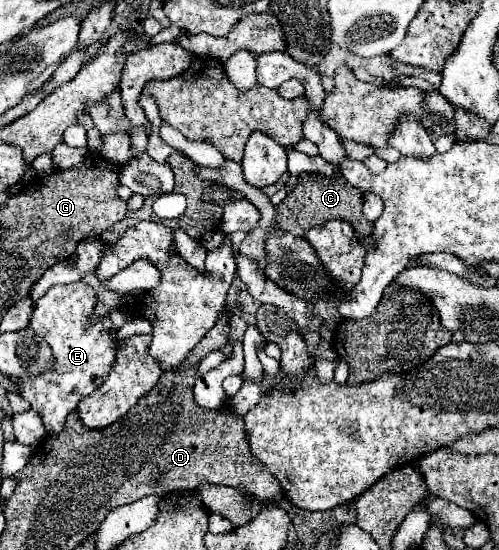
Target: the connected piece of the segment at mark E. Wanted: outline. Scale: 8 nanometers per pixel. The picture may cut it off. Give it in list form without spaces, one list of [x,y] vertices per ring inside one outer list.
[[[76,281],[70,285],[54,285],[52,289],[48,289],[32,311],[30,329],[42,333],[46,343],[52,347],[56,367],[48,373],[42,373],[36,379],[26,381],[24,385],[20,385],[20,389],[22,397],[32,405],[32,409],[40,413],[48,437],[64,429],[68,413],[72,413],[78,401],[90,395],[102,383],[102,375],[106,377],[112,369],[114,341],[108,337],[108,331],[114,325],[110,323],[108,317],[100,319],[96,325],[88,325],[94,305],[96,305],[94,287],[90,287],[84,281]]]

